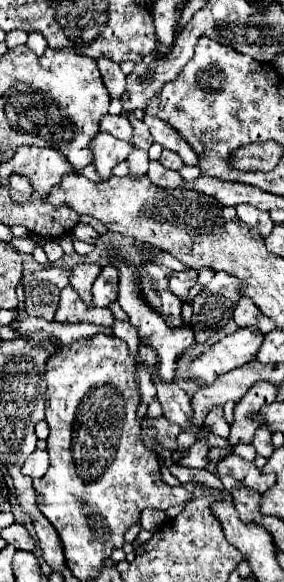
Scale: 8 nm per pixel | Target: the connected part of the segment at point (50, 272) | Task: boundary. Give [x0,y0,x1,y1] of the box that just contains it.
[23,267,71,289]

